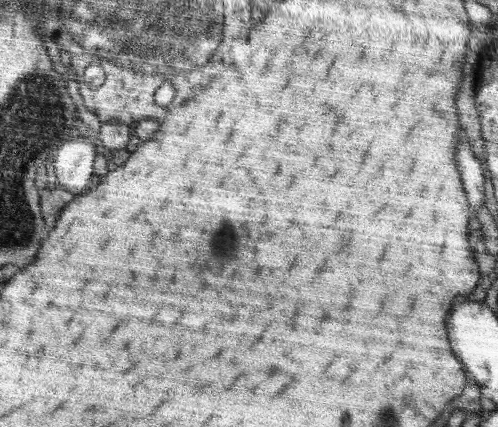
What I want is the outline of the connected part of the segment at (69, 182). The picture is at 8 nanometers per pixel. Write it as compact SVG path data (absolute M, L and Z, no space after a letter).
M78 134L67 139L62 146L57 147L54 155L53 163L59 187L76 195L84 194L92 179L96 149L88 138L92 138L92 135L82 138Z

